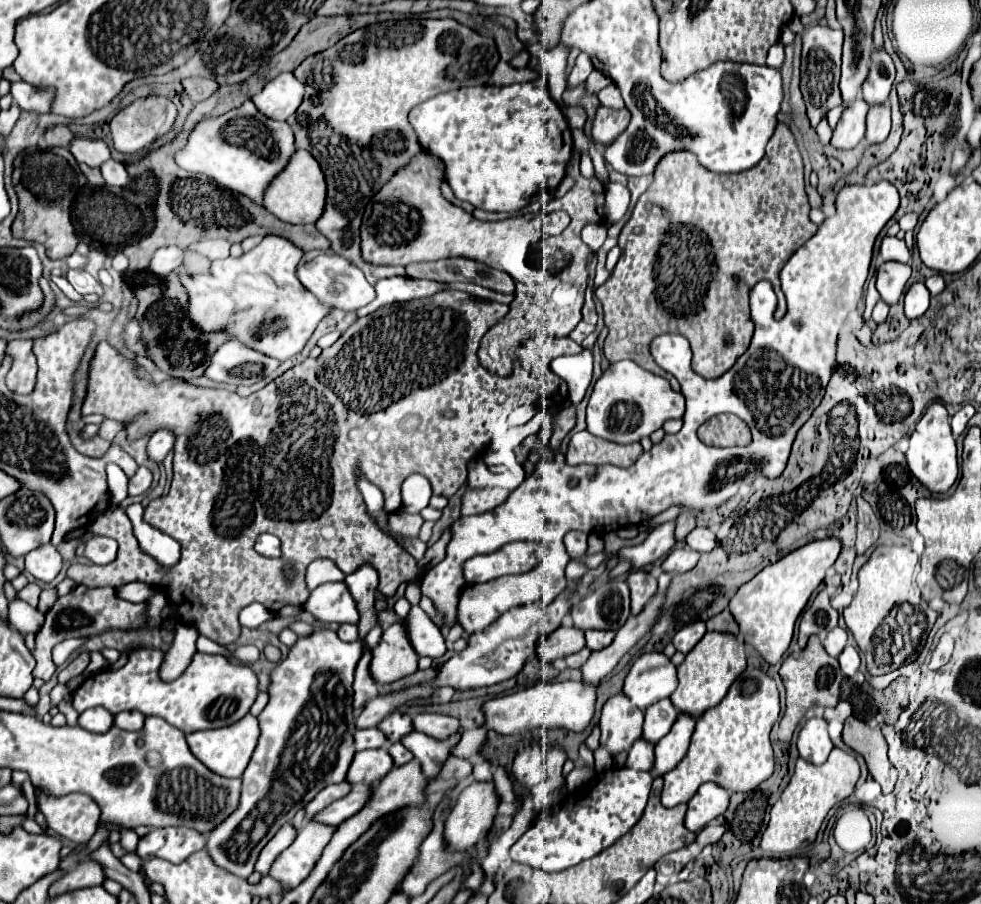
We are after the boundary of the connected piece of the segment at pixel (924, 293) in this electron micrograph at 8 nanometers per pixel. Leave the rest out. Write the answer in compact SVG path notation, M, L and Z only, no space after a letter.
M919 281L909 287L905 293L905 317L907 319L917 319L929 309L929 291L927 287Z

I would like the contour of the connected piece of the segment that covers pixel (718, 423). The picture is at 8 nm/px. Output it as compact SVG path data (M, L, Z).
M717 415L699 427L699 439L705 445L735 447L735 445L749 445L751 433L749 427L739 417Z

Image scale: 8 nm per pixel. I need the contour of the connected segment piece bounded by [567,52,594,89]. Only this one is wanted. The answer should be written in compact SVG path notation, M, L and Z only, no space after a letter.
M581 52L576 59L572 72L569 77L567 77L567 87L573 89L573 87L585 83L593 70L594 66L591 63L589 56L587 56L586 53Z

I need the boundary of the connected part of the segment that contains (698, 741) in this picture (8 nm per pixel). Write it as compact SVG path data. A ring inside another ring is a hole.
M751 667L745 669L735 679L735 683L731 685L725 699L715 709L709 709L705 715L701 715L697 719L695 733L691 737L691 745L689 745L687 755L673 771L669 771L663 777L665 779L665 787L661 793L663 807L675 807L679 803L689 803L691 797L697 793L697 789L707 781L719 783L729 793L755 791L773 773L773 749L771 749L769 733L771 733L771 727L777 719L779 719L779 691L777 691L775 681L759 669L751 669Z

